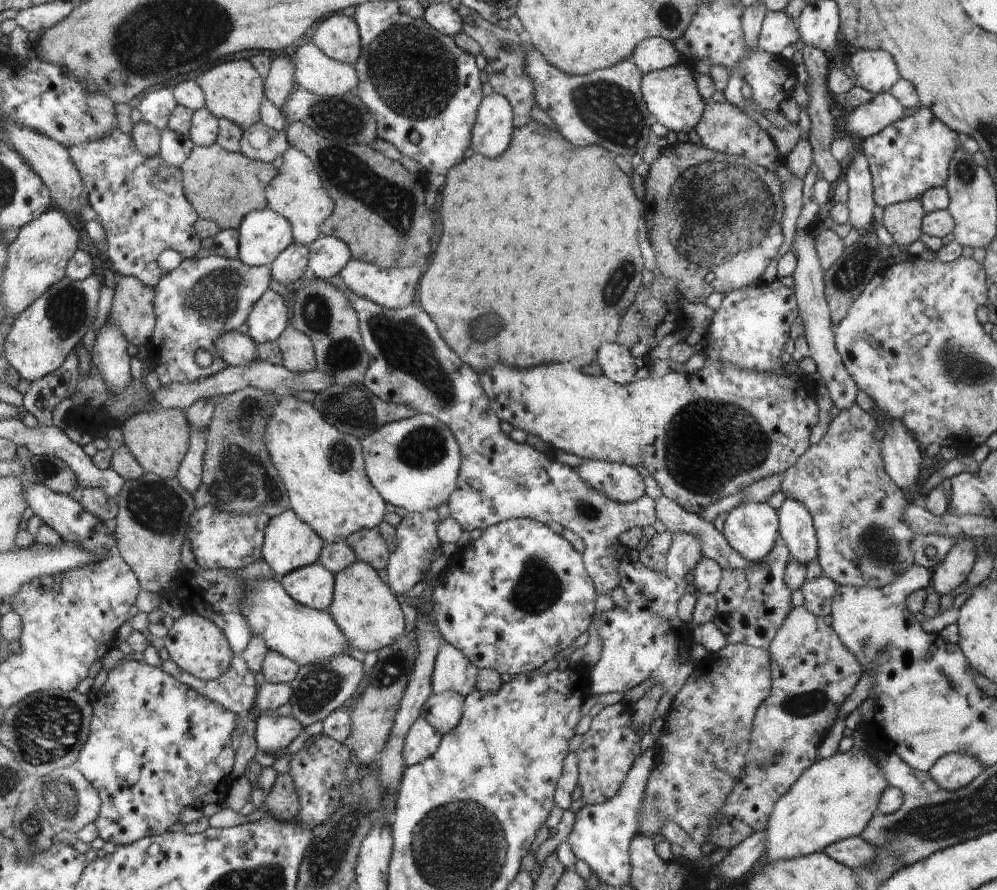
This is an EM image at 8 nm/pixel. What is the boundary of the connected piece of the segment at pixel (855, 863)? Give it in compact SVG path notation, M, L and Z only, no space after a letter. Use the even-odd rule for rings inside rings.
M860 836L838 841L826 848L825 852L851 869L869 865L875 857L874 846Z

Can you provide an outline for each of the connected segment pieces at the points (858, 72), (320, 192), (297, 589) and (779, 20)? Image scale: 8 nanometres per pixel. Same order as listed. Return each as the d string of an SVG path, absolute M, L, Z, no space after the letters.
M876 48L851 50L850 59L854 74L858 78L857 86L870 90L876 95L892 91L893 86L901 78L897 61L894 60L894 57L889 52Z
M290 147L281 157L283 160L281 172L271 180L266 196L269 199L270 208L285 216L293 225L294 242L308 246L321 236L320 224L329 214L332 214L335 204L325 191L312 160L301 149Z
M314 563L279 578L295 601L307 607L328 611L336 590L336 576L320 563Z
M768 11L761 24L757 46L771 55L777 55L786 46L800 41L800 27L784 11Z

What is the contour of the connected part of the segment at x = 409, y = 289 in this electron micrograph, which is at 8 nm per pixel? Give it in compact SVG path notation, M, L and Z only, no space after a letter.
M350 259L344 268L339 272L342 282L347 288L355 292L358 296L374 301L389 309L401 309L408 307L408 304L414 300L416 294L416 284L420 280L420 267L400 267L383 269L377 264L367 263L358 259Z

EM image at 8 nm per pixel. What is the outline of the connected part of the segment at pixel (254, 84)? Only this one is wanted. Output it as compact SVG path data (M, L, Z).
M240 58L214 65L202 72L197 81L205 90L207 107L219 119L230 119L241 125L243 129L258 123L258 110L261 110L264 90L262 90L262 78L249 60Z

